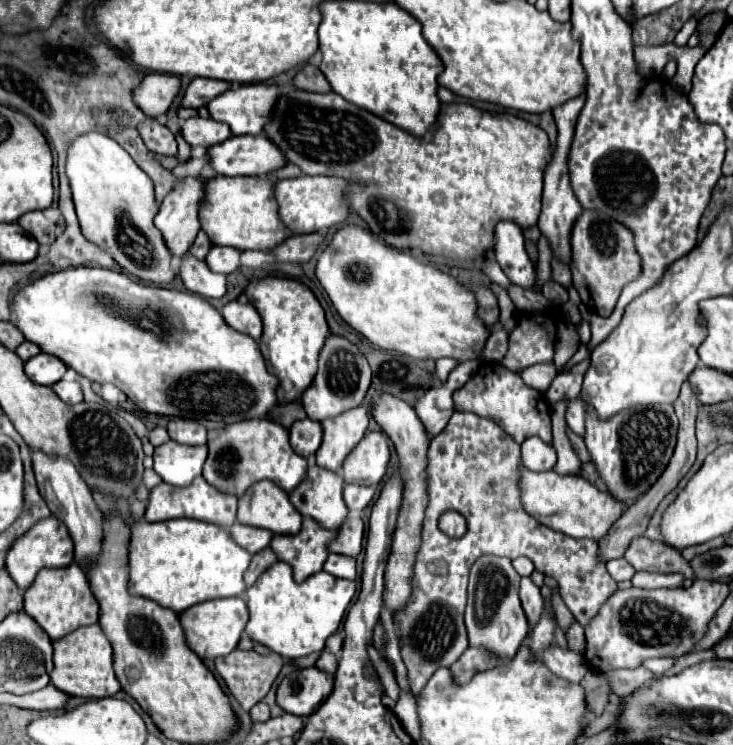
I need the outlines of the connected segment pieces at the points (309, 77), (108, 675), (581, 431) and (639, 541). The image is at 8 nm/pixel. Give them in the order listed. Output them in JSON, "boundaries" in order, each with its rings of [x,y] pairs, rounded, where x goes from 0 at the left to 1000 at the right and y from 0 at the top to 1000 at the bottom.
{"boundaries":[[[[419,86],[405,102],[402,102],[402,115],[408,118],[408,121],[416,121],[416,123],[449,123],[452,121],[452,115],[449,115],[449,110],[443,107],[443,102],[438,99],[438,94],[432,91],[432,89],[427,89],[427,86]]],[[[135,838],[105,843],[105,848],[97,848],[94,854],[72,862],[72,891],[70,915],[94,934],[146,937],[165,926],[154,902],[154,870]]],[[[779,537],[774,548],[774,572],[787,583],[798,585],[798,553],[795,553],[795,540],[793,537]]],[[[866,722],[853,741],[853,752],[866,765],[883,765],[883,768],[899,768],[899,770],[929,770],[936,777],[950,777],[937,752],[924,736],[907,733],[905,728],[894,728],[885,722]]]]}

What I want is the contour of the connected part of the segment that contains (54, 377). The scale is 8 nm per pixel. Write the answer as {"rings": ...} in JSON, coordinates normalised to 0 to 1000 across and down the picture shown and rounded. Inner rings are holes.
{"rings":[[[61,472],[45,478],[34,486],[34,502],[45,513],[59,515],[59,518],[72,518],[78,510],[86,507],[89,497],[91,497],[91,491],[78,478],[70,478]]]}

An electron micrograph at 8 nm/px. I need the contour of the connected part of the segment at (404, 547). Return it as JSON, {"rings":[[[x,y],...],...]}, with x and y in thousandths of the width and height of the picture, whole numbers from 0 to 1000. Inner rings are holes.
{"rings":[[[520,529],[509,537],[509,561],[523,574],[523,580],[533,588],[539,596],[542,612],[544,612],[544,631],[550,642],[550,671],[542,693],[542,709],[536,714],[533,728],[533,744],[525,762],[525,792],[523,792],[523,811],[536,821],[547,821],[553,811],[561,803],[561,779],[563,779],[563,760],[566,749],[574,733],[574,709],[577,709],[577,693],[583,682],[583,604],[585,604],[585,585],[580,580],[580,572],[574,569],[566,550],[553,542],[550,537],[542,537],[542,532]]]}

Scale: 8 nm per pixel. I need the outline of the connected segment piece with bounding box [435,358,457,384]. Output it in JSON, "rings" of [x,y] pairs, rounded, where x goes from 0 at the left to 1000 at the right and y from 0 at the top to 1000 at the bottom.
{"rings":[[[602,481],[602,483],[596,486],[593,505],[599,507],[599,513],[602,513],[602,515],[607,515],[607,513],[610,513],[610,502],[613,502],[621,491],[623,491],[623,486],[621,486],[621,483],[613,483],[613,481]]]}

